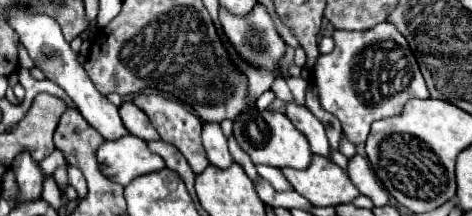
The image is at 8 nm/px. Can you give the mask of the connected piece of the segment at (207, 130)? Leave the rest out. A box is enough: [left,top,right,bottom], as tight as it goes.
[202,123,232,169]

